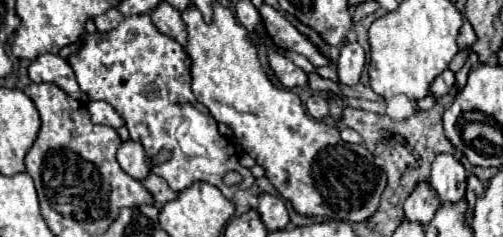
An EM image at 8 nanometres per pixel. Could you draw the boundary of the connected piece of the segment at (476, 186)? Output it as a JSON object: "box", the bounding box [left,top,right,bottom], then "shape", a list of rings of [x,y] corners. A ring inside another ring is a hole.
{"box":[465,176,485,216],"shape":[[[469,176],[469,180],[467,180],[467,192],[465,192],[465,198],[467,198],[467,202],[469,202],[469,216],[471,216],[471,212],[473,212],[473,204],[475,204],[475,200],[483,194],[483,190],[485,190],[485,184],[483,184],[483,180],[479,180],[477,176]]]}

